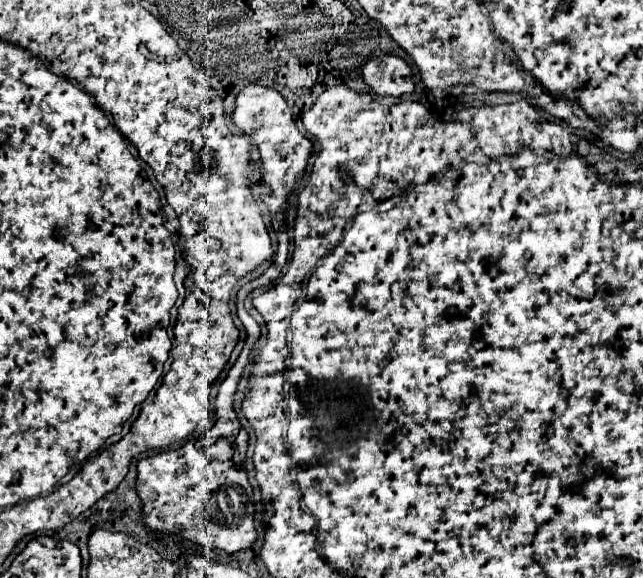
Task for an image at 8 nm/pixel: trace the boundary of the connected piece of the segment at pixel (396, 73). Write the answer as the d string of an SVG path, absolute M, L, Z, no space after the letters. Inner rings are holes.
M398 56L370 58L362 68L364 82L380 96L402 96L414 90L412 70Z

